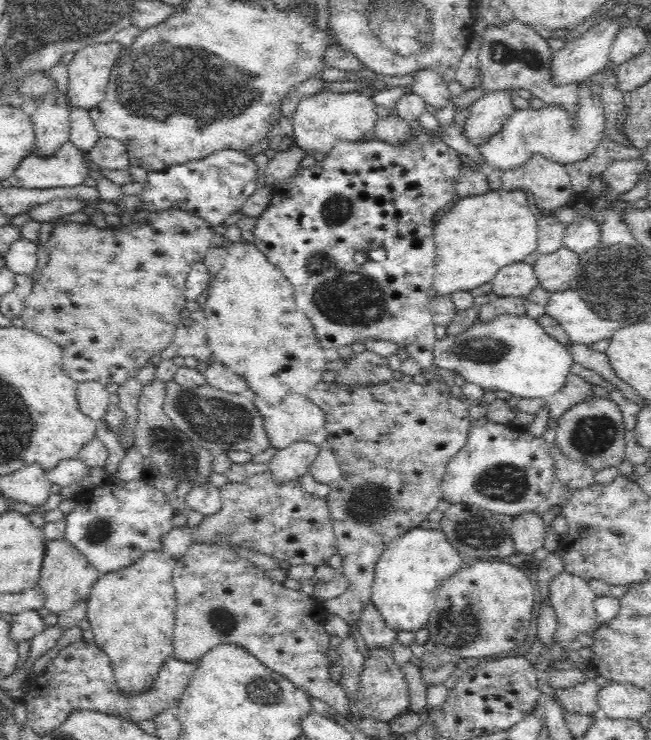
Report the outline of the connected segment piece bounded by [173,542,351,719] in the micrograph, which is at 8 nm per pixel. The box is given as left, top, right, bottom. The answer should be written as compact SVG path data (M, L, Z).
M192 543L188 552L176 560L173 585L177 606L173 630L173 656L182 662L198 662L212 648L222 644L236 644L256 656L269 670L282 674L294 686L332 707L339 716L347 718L351 714L351 703L341 685L332 681L330 674L330 634L325 627L327 610L322 600L307 595L302 590L286 588L266 577L264 569L242 558L233 549L221 544Z

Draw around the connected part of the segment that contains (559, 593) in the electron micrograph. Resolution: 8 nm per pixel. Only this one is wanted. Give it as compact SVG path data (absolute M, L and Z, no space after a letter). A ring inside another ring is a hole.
M566 570L556 574L549 584L548 598L558 619L554 640L567 645L579 634L590 634L598 625L594 606L597 597L586 579Z

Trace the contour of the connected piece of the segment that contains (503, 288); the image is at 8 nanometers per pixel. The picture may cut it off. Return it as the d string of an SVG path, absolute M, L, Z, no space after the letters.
M518 262L504 266L491 280L498 297L528 297L539 286L537 274L530 263Z

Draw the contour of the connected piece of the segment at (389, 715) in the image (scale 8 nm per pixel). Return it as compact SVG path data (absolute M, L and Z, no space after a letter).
M386 648L369 649L364 660L364 670L360 678L360 694L358 694L358 710L363 719L376 719L389 723L396 717L410 712L410 696L408 695L408 684L401 666L395 664L391 650Z

